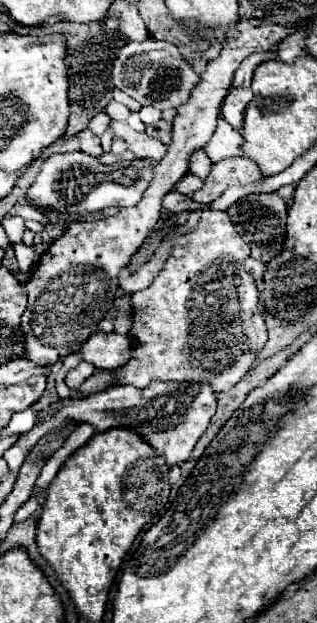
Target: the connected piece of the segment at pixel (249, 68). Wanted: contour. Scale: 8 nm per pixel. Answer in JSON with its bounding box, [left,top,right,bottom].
[233,52,277,88]

